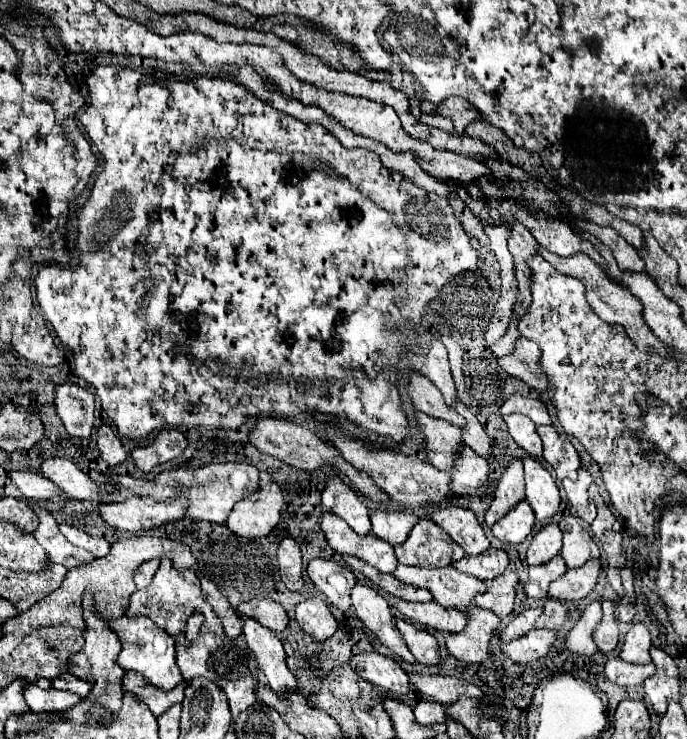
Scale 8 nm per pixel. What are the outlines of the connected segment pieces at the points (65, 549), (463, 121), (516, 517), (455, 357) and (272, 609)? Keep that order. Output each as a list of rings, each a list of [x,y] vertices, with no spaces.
[[[34,505],[34,511],[40,519],[40,525],[34,531],[34,537],[44,547],[46,555],[52,563],[60,563],[66,569],[72,569],[72,567],[78,567],[78,565],[84,565],[84,563],[90,563],[96,559],[86,549],[80,549],[66,541],[66,537],[58,529],[56,519],[50,515],[50,511],[46,511],[38,505]]]
[[[450,97],[442,105],[432,105],[430,101],[424,101],[420,109],[422,109],[422,113],[434,113],[434,115],[450,117],[458,135],[464,135],[464,129],[472,121],[482,121],[480,111],[472,103],[468,103],[466,99],[460,99],[460,97]]]
[[[520,501],[512,511],[508,511],[494,527],[492,535],[508,545],[520,545],[534,525],[532,507],[526,501]]]
[[[442,335],[440,337],[442,343],[446,345],[448,349],[448,357],[450,357],[450,367],[452,367],[452,375],[454,375],[454,381],[456,381],[456,387],[464,381],[464,369],[462,369],[462,349],[460,345],[450,337],[450,335]]]
[[[254,599],[236,607],[240,617],[252,617],[274,633],[282,633],[288,627],[288,615],[280,603],[270,599]]]

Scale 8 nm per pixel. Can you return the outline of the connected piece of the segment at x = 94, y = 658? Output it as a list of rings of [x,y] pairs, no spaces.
[[[90,593],[84,595],[84,603],[82,603],[84,615],[86,615],[84,619],[86,619],[86,625],[88,625],[86,633],[84,633],[86,643],[84,643],[84,647],[76,655],[70,657],[70,663],[68,663],[70,669],[68,671],[74,673],[76,677],[84,679],[84,681],[94,681],[92,691],[90,691],[90,695],[86,699],[102,703],[110,711],[118,711],[122,707],[122,677],[124,677],[124,669],[116,663],[116,657],[120,653],[120,641],[114,635],[114,631],[106,625],[106,619],[102,619],[94,611],[94,607],[92,607],[94,599],[90,599],[90,597],[92,597]]]

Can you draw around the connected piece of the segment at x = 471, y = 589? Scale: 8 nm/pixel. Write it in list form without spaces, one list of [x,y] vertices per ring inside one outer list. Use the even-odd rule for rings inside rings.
[[[398,565],[394,573],[402,583],[428,589],[434,599],[444,607],[454,607],[460,613],[468,613],[468,607],[474,601],[474,595],[486,591],[486,583],[474,579],[470,575],[462,575],[452,565],[442,569],[426,569],[426,567],[408,567]]]

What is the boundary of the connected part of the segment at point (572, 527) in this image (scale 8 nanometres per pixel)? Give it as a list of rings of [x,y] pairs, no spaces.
[[[566,515],[566,517],[562,517],[562,521],[558,525],[564,533],[564,547],[562,547],[560,555],[564,557],[564,561],[570,569],[584,565],[588,559],[600,557],[600,549],[598,549],[596,541],[592,539],[588,529],[576,517]]]

